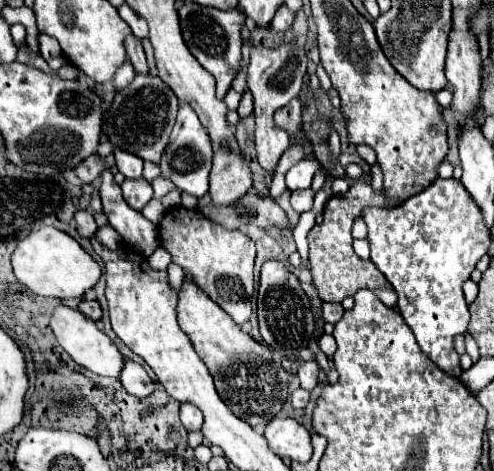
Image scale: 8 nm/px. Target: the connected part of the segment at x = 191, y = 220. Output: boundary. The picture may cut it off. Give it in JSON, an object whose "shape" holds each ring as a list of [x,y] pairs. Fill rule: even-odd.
{"shape":[[[176,207],[166,211],[160,221],[160,241],[162,247],[172,255],[172,261],[178,263],[186,273],[190,273],[208,297],[218,303],[238,325],[246,323],[252,315],[252,293],[254,293],[254,257],[256,247],[254,241],[240,233],[228,231],[220,223],[200,215],[196,209]]]}

